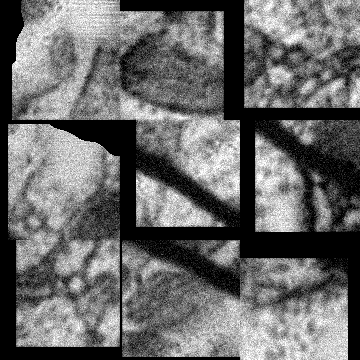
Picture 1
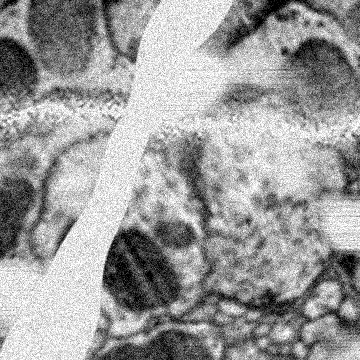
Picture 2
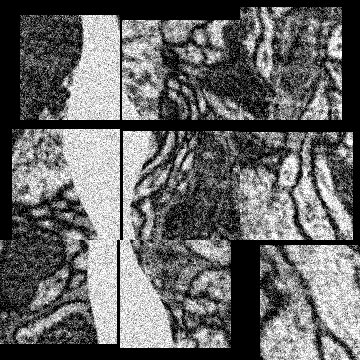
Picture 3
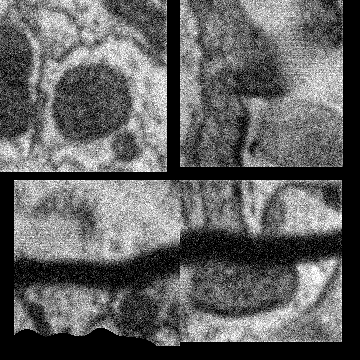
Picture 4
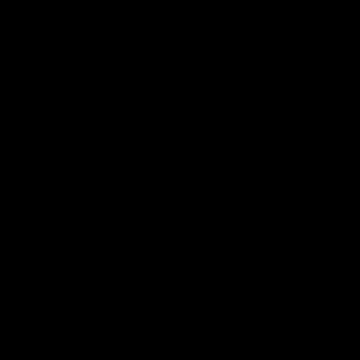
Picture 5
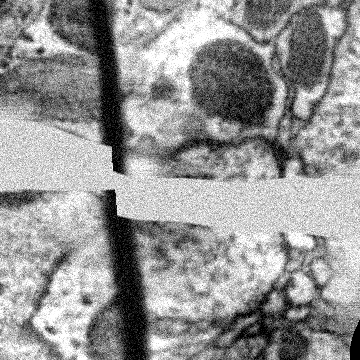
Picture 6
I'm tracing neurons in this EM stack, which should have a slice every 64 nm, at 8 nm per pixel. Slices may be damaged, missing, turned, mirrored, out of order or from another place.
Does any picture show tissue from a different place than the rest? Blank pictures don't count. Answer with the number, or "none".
3

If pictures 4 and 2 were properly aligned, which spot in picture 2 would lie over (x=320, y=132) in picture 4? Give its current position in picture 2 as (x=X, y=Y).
(x=48, y=23)

